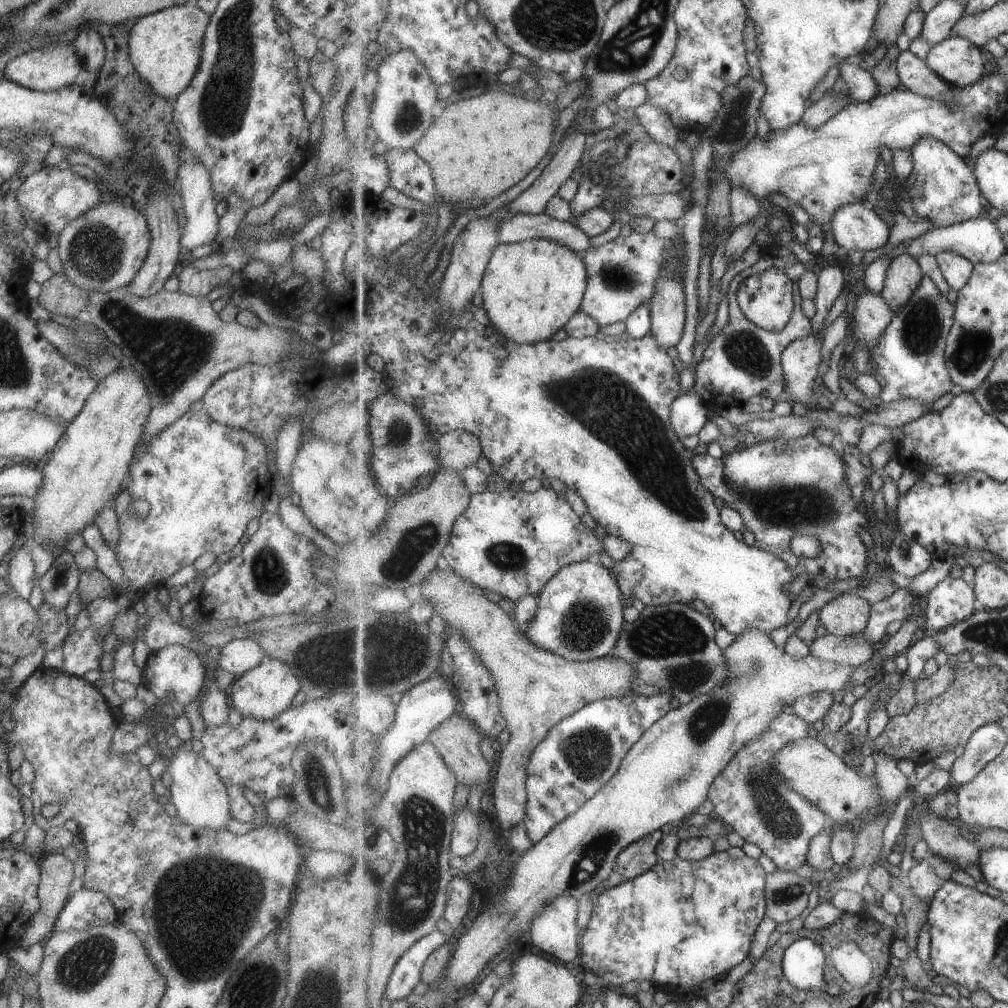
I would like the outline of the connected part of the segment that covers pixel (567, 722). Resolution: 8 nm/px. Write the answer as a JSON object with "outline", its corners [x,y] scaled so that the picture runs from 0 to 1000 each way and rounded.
{"outline":[[[659,686],[652,690],[629,689],[594,694],[560,712],[546,724],[544,732],[536,738],[524,758],[526,772],[522,821],[530,837],[539,834],[554,817],[570,809],[615,766],[619,753],[633,735],[669,702],[667,691],[668,688]]]}

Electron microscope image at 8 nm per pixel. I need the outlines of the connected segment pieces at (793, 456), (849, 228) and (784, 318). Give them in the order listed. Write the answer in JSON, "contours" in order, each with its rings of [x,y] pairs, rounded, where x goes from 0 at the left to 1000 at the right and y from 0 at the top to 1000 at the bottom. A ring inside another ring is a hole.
{"contours":[[[[803,431],[802,433],[795,433],[791,436],[774,435],[770,437],[760,437],[759,438],[752,438],[745,443],[732,442],[732,446],[729,446],[726,450],[718,451],[716,454],[708,454],[708,452],[704,452],[704,450],[691,450],[689,452],[689,460],[690,466],[693,467],[693,471],[696,474],[697,481],[706,487],[706,490],[709,490],[712,494],[716,494],[720,500],[733,506],[734,510],[738,512],[741,526],[745,526],[749,530],[750,540],[756,544],[756,546],[766,548],[766,550],[770,550],[772,554],[780,556],[780,558],[786,562],[786,565],[789,565],[790,572],[797,570],[805,576],[816,572],[817,569],[819,569],[819,571],[823,571],[825,575],[842,575],[846,579],[850,573],[857,573],[857,571],[859,571],[859,567],[861,567],[860,556],[863,554],[863,548],[861,547],[861,542],[857,540],[857,536],[853,534],[853,524],[863,528],[865,526],[865,517],[863,517],[863,513],[860,510],[858,498],[856,496],[851,498],[846,492],[845,482],[841,481],[841,468],[839,468],[839,466],[841,466],[841,459],[829,444],[826,444],[824,441],[815,440],[808,431]],[[794,530],[812,532],[812,534],[815,536],[815,540],[817,540],[817,548],[815,548],[812,554],[800,554],[800,552],[796,554],[796,552],[792,552],[792,550],[788,548],[788,544],[786,544],[786,539],[788,538],[788,534],[794,532]]],[[[860,200],[840,202],[825,219],[829,238],[841,249],[871,248],[883,240],[883,224]]],[[[780,274],[780,286],[733,288],[733,301],[746,319],[774,329],[788,315],[788,278]]]]}

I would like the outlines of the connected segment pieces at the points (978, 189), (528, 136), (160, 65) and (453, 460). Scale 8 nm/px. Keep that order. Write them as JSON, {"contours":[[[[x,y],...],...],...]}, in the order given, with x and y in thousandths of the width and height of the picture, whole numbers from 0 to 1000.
{"contours":[[[[921,135],[915,137],[905,149],[907,157],[907,168],[903,174],[903,194],[908,210],[913,217],[925,218],[930,226],[941,225],[952,222],[953,220],[964,216],[972,216],[979,212],[978,206],[983,202],[977,194],[967,169],[964,169],[955,155],[952,155],[943,145],[937,139],[930,138],[929,135]]],[[[488,89],[442,106],[412,150],[429,165],[437,198],[492,196],[516,183],[546,153],[554,105],[539,96]]],[[[192,3],[169,8],[139,17],[129,30],[129,60],[137,73],[149,83],[149,89],[163,97],[175,97],[192,77],[201,52],[202,33],[208,15]]],[[[448,428],[440,432],[437,438],[437,454],[441,464],[466,464],[481,451],[478,436],[466,429]]]]}

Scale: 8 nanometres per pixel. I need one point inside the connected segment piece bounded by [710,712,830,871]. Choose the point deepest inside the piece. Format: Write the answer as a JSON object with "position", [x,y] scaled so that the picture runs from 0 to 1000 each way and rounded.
{"position":[744,789]}

